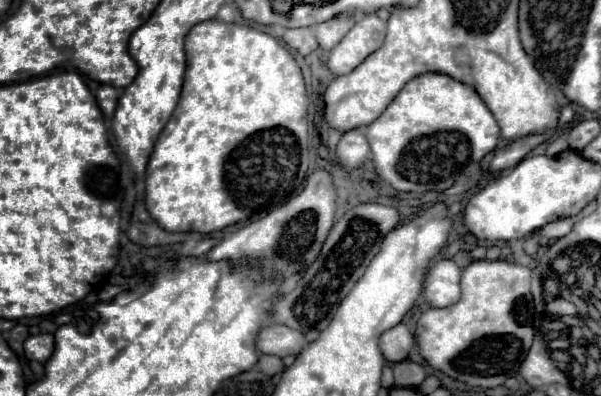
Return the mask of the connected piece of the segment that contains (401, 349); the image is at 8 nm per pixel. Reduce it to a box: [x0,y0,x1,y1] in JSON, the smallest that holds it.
[379,323,415,363]

